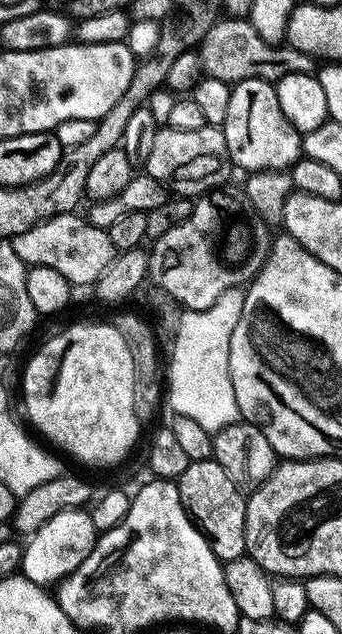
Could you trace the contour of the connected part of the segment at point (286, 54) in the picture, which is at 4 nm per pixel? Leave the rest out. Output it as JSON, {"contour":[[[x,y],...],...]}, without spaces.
{"contour":[[[226,16],[215,22],[208,36],[204,36],[202,45],[197,47],[196,53],[202,57],[205,77],[231,84],[253,78],[277,83],[285,74],[309,74],[312,70],[312,60],[308,55],[301,54],[299,50],[292,50],[286,44],[264,41],[246,18]]]}

